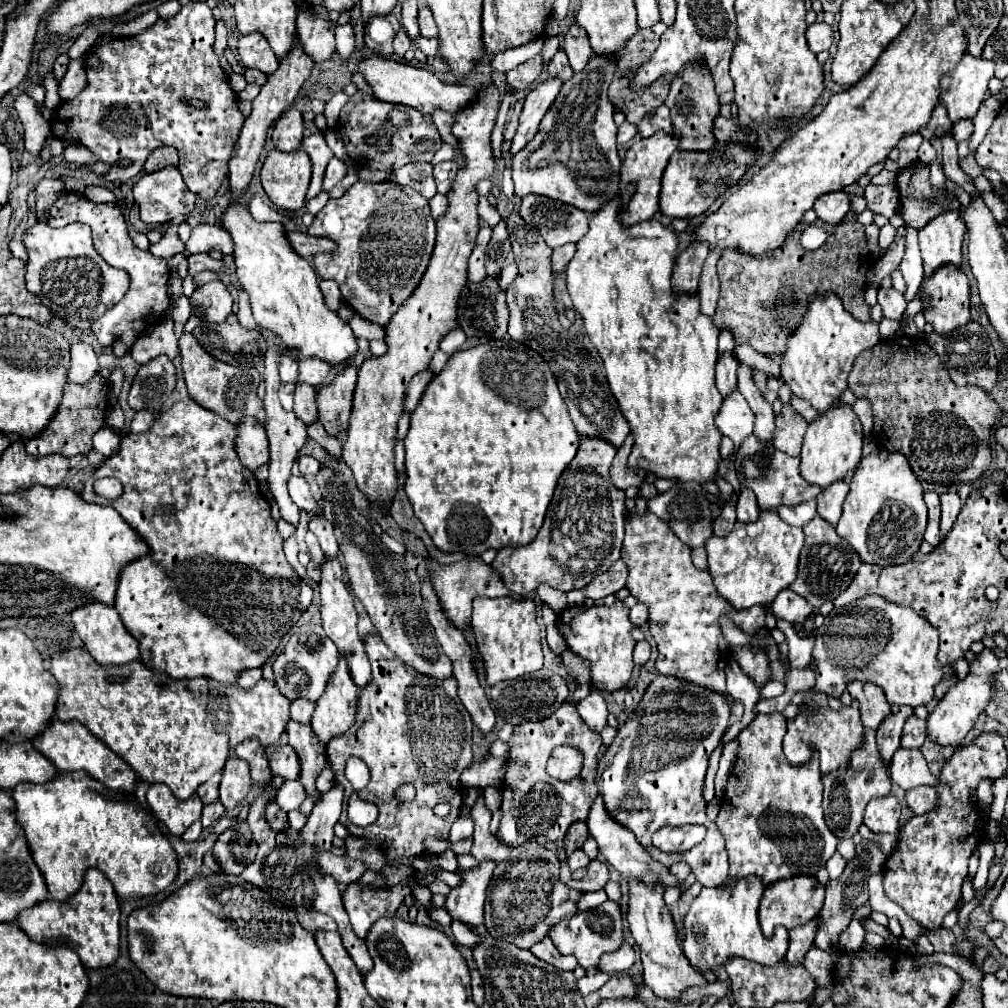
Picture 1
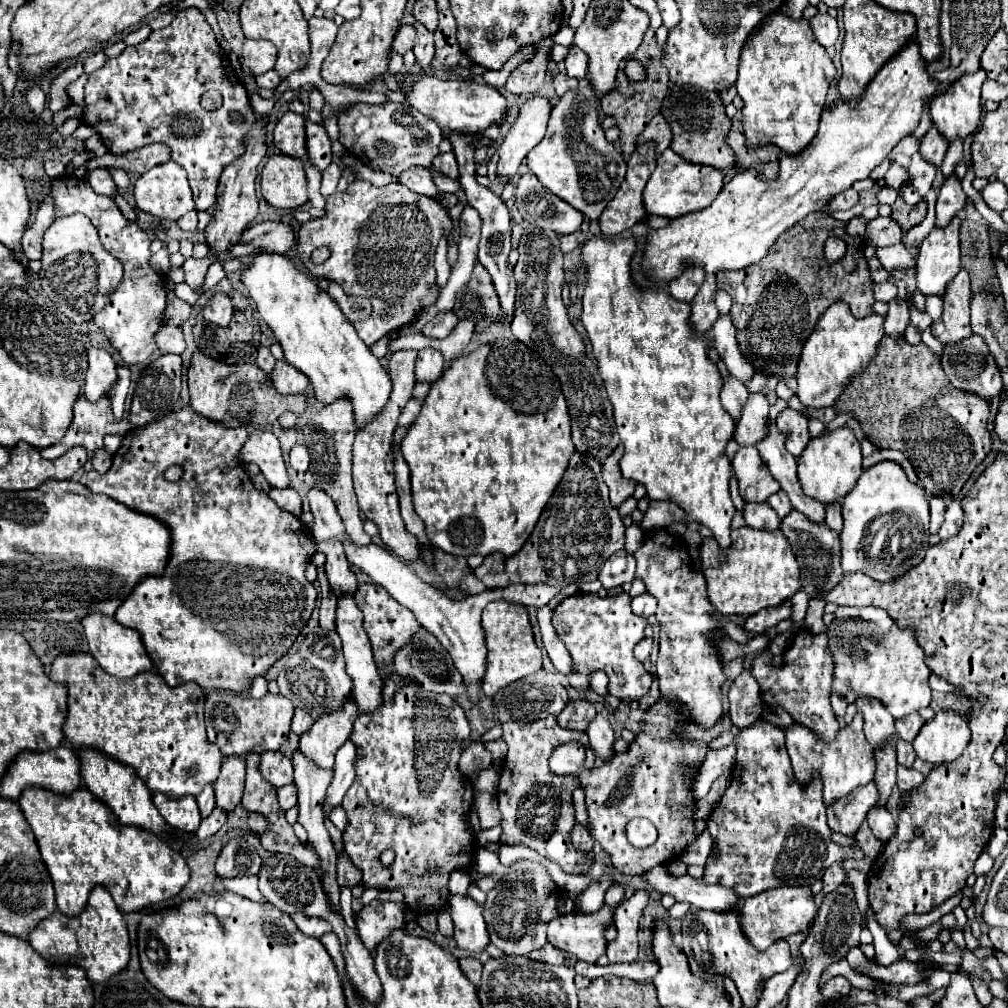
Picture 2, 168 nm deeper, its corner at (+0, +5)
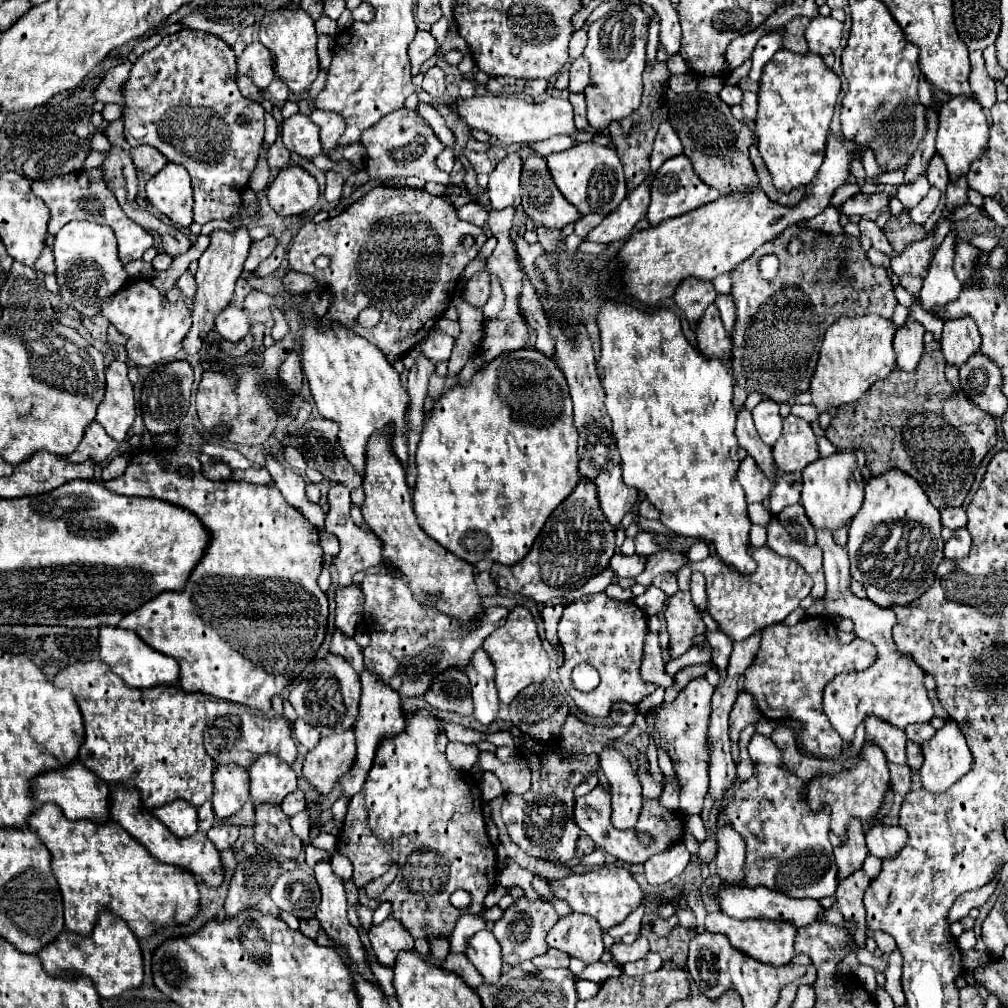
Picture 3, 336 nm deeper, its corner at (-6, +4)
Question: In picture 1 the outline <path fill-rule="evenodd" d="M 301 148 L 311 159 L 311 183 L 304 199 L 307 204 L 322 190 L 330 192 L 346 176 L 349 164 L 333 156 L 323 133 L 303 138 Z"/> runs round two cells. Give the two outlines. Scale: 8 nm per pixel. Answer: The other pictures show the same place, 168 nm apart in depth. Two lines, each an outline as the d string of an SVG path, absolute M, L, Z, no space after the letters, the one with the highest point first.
M320 132L303 138L301 148L311 159L311 183L309 183L309 189L304 199L305 204L307 204L308 201L317 197L323 190L326 166L333 153L328 148L325 134Z
M336 156L330 158L325 170L323 191L330 192L346 176L348 165Z

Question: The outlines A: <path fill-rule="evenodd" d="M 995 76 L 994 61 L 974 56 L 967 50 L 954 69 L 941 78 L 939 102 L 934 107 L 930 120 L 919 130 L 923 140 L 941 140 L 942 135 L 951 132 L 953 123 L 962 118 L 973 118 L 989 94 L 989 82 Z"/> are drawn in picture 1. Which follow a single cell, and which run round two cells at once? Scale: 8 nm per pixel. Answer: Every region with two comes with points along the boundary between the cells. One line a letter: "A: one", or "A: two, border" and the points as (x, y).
A: two, border (939, 102), (945, 107), (947, 116), (952, 124)

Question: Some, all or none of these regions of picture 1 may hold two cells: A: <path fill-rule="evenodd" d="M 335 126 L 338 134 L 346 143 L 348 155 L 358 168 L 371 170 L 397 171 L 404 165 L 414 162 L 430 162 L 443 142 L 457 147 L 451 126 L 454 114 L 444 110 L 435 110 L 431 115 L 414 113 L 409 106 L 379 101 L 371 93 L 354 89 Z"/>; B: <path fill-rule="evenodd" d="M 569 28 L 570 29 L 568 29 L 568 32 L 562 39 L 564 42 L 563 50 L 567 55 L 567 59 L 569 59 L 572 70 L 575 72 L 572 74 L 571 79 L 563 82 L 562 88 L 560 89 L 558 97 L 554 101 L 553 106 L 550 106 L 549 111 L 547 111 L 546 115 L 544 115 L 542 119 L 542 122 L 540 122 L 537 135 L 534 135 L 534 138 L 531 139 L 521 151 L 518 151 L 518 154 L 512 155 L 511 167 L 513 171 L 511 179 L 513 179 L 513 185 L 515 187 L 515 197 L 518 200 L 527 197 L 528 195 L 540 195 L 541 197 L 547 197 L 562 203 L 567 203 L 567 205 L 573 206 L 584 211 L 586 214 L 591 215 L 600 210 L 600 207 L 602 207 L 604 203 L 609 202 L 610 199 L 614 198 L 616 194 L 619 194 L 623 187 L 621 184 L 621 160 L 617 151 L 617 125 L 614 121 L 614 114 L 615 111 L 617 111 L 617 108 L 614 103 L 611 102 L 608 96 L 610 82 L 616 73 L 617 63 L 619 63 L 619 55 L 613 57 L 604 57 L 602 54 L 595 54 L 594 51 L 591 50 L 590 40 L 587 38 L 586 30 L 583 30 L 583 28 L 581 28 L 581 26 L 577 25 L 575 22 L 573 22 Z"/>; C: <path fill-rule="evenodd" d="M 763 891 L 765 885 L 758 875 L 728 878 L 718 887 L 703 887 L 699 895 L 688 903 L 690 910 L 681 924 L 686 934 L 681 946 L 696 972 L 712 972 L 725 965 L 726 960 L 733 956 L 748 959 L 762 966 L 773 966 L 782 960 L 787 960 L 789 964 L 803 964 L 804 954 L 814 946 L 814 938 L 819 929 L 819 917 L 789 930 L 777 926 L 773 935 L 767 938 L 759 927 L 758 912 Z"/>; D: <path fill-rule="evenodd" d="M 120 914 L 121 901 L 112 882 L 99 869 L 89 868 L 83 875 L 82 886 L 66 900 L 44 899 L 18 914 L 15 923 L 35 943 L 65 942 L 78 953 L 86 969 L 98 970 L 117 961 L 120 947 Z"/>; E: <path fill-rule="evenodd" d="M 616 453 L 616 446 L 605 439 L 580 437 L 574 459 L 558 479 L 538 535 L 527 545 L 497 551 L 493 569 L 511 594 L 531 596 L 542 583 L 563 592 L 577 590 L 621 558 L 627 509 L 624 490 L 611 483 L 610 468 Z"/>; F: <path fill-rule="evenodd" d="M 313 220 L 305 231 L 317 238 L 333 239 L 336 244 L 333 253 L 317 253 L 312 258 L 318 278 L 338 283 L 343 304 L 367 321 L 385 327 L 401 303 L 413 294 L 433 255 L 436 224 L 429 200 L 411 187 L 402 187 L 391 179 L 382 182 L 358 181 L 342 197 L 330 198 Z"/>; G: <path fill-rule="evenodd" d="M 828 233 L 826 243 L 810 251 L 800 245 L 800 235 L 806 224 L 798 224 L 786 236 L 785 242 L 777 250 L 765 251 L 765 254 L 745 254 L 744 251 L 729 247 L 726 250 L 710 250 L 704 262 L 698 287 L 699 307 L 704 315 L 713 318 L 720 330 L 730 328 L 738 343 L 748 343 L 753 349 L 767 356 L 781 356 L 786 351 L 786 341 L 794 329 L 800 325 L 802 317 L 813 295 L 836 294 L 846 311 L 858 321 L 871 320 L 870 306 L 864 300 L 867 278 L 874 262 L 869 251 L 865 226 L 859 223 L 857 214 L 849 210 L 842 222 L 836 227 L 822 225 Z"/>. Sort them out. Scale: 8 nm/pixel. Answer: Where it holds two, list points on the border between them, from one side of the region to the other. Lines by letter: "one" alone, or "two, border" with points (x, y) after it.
A: two, border (431, 115), (431, 121), (443, 141)
B: two, border (595, 54), (585, 63), (580, 71), (575, 72)
C: two, border (789, 930), (788, 945), (784, 955), (785, 959)
D: one
E: one
F: one
G: two, border (723, 250), (716, 264), (716, 273), (720, 287), (713, 317)

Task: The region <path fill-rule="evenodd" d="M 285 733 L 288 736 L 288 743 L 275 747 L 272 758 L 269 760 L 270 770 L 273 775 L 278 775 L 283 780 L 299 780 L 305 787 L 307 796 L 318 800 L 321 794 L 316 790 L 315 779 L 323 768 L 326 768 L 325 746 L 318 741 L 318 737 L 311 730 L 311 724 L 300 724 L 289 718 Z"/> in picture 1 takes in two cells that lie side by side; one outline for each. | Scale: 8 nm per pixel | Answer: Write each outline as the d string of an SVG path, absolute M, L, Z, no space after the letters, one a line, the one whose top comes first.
M289 718L285 733L288 736L289 745L299 756L301 766L299 782L302 782L308 797L318 800L321 794L316 790L315 779L323 768L326 768L325 746L318 741L318 737L311 730L311 724L300 724Z
M289 743L278 745L269 760L269 767L273 775L278 775L283 780L299 780L301 766L299 756Z

